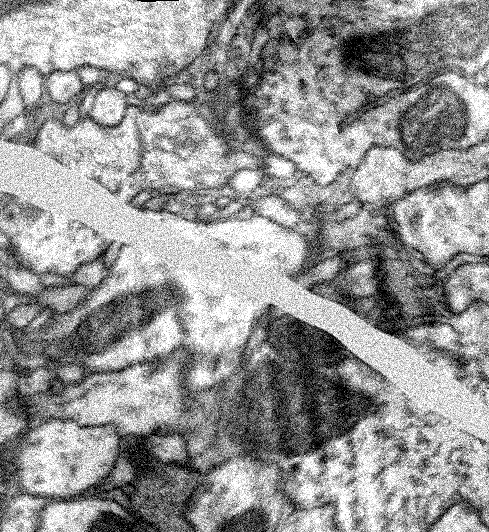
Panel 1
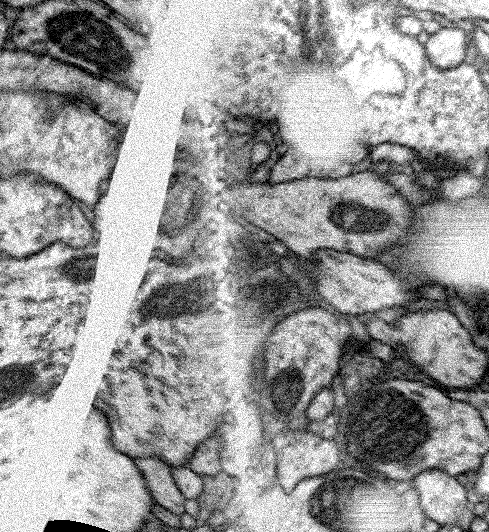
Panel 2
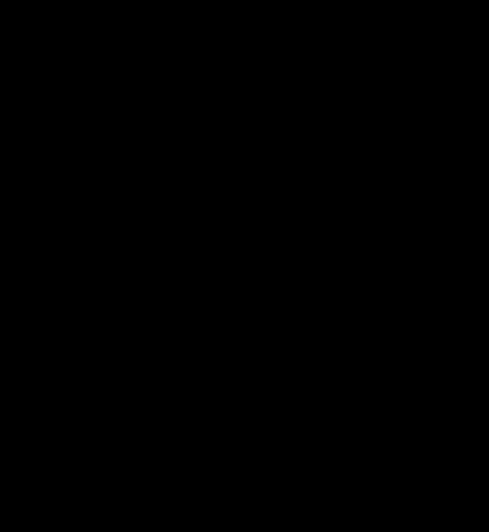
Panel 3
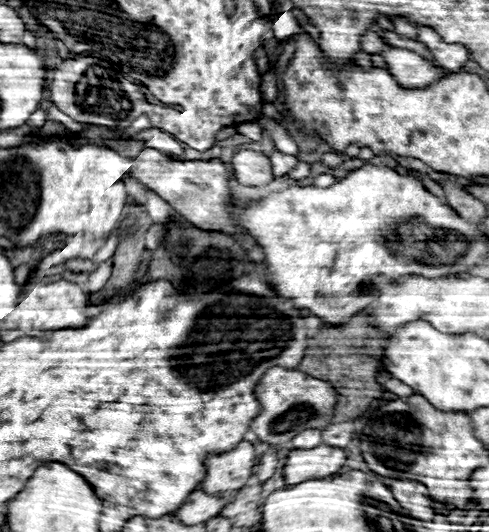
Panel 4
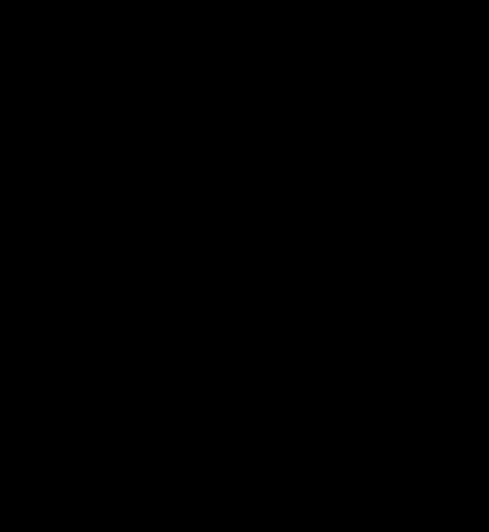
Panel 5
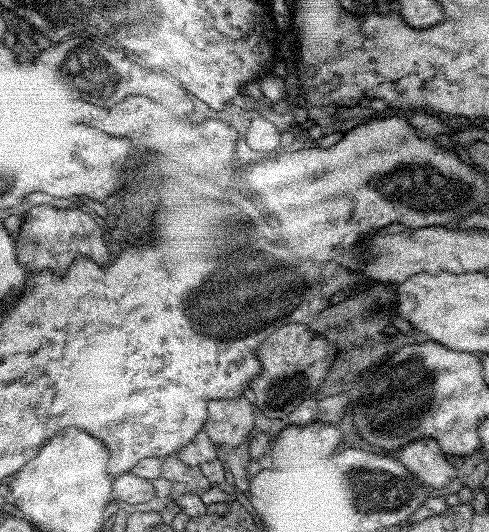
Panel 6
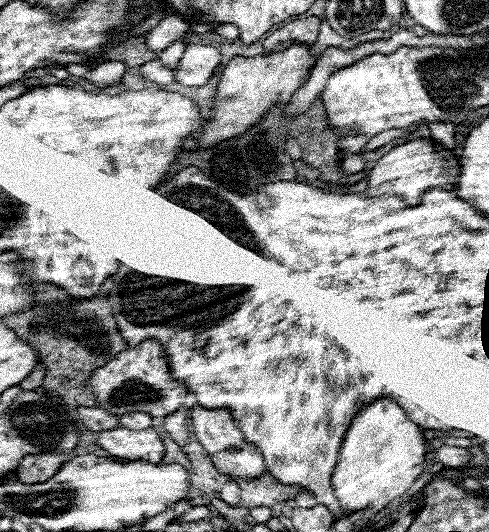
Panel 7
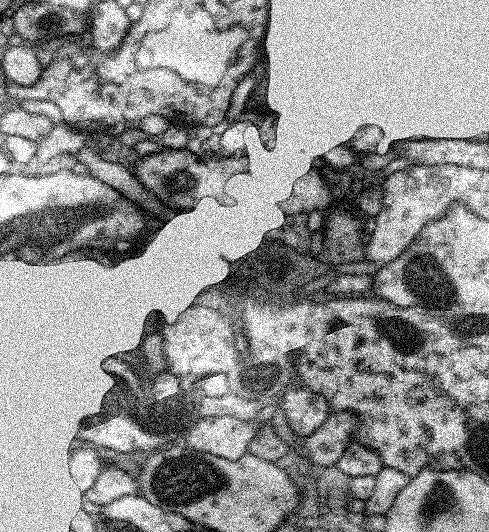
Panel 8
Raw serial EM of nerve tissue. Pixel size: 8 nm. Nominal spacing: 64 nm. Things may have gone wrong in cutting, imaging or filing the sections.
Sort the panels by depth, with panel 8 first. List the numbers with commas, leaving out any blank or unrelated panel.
8, 2, 1, 6, 4, 7

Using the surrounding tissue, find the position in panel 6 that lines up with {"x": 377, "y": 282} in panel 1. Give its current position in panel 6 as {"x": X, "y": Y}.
{"x": 166, "y": 199}

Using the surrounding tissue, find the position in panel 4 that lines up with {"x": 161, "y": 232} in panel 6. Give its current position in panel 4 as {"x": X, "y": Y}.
{"x": 146, "y": 284}

